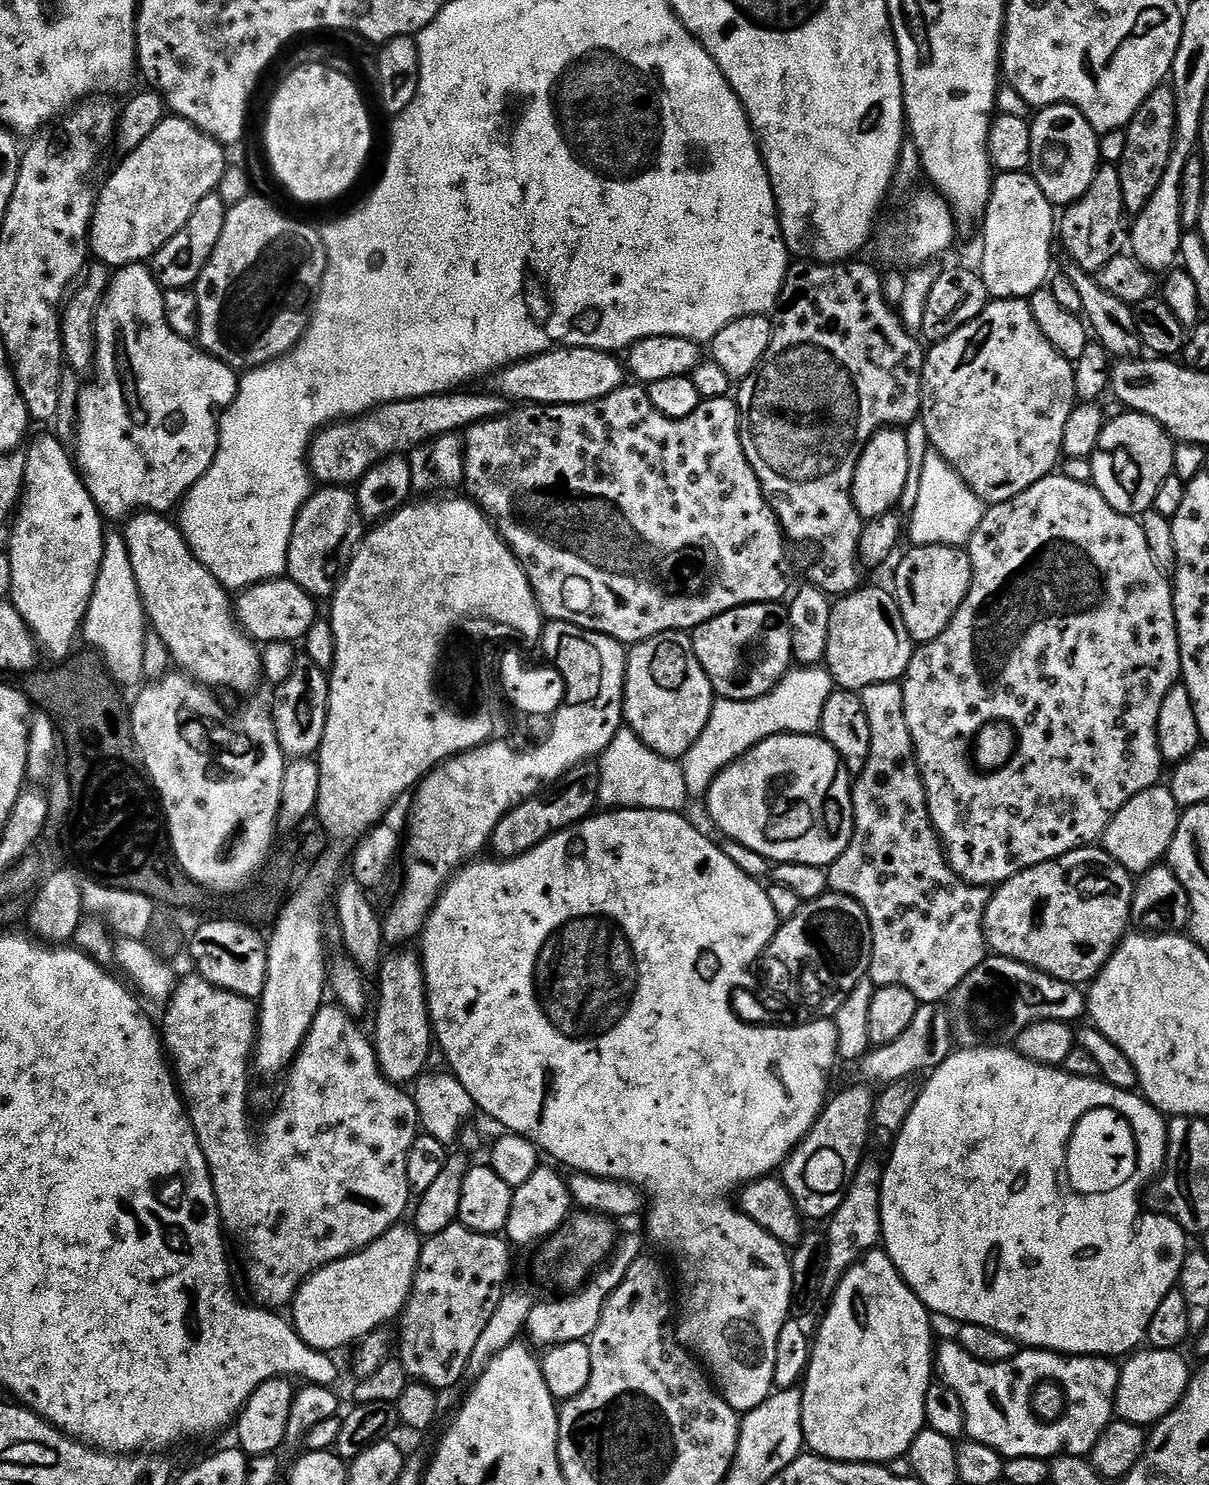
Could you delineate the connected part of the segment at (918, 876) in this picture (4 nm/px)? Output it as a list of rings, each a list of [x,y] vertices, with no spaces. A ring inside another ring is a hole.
[[[882,682],[859,693],[862,706],[866,710],[866,718],[870,721],[870,758],[866,758],[866,766],[855,777],[852,786],[852,837],[846,850],[827,869],[827,887],[842,896],[856,900],[862,906],[866,918],[870,922],[872,931],[872,957],[868,967],[868,976],[873,984],[885,988],[886,986],[902,986],[914,994],[914,998],[921,1005],[939,1005],[947,1001],[956,987],[963,982],[968,974],[974,970],[986,957],[984,942],[984,908],[988,905],[989,889],[984,886],[965,884],[953,874],[947,858],[944,856],[944,846],[940,843],[940,835],[932,829],[932,819],[928,813],[926,790],[916,765],[916,752],[912,749],[910,726],[906,726],[904,713],[904,689],[899,683]]]

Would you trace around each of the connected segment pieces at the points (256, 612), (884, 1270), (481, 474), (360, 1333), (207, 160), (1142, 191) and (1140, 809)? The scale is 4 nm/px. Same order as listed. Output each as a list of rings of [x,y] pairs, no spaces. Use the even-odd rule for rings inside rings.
[[[290,578],[263,580],[243,589],[235,597],[234,611],[236,619],[246,635],[251,636],[257,645],[270,642],[300,642],[318,619],[317,601],[302,586]]]
[[[873,1250],[864,1253],[862,1259],[852,1265],[840,1283],[831,1293],[832,1305],[820,1324],[820,1329],[814,1332],[814,1339],[810,1344],[808,1357],[808,1371],[802,1377],[801,1398],[801,1430],[803,1443],[817,1456],[825,1456],[827,1460],[845,1460],[847,1464],[878,1464],[887,1465],[888,1460],[896,1460],[907,1457],[910,1446],[918,1433],[924,1431],[926,1421],[926,1390],[934,1383],[934,1343],[932,1344],[932,1320],[924,1303],[914,1295],[910,1286],[900,1276],[900,1271],[894,1266],[894,1262],[883,1250]]]
[[[632,387],[636,388],[619,388],[605,400],[595,400],[589,404],[520,406],[517,412],[512,410],[493,420],[481,420],[463,433],[463,487],[470,499],[492,521],[504,543],[523,566],[541,612],[549,621],[561,620],[585,628],[587,632],[614,638],[625,646],[635,646],[663,632],[695,630],[710,618],[738,606],[783,601],[794,588],[792,560],[788,557],[790,544],[742,450],[740,409],[736,407],[735,399],[723,396],[706,400],[698,406],[698,410],[694,410],[694,414],[690,414],[690,418],[671,420],[654,410],[643,387]]]
[[[397,1226],[382,1234],[373,1244],[367,1244],[359,1252],[344,1256],[333,1264],[327,1264],[313,1272],[299,1288],[296,1289],[296,1299],[290,1305],[291,1323],[300,1339],[312,1348],[321,1352],[335,1353],[335,1348],[355,1345],[371,1332],[383,1329],[397,1319],[404,1311],[405,1304],[411,1294],[412,1283],[415,1280],[416,1268],[419,1266],[422,1237],[415,1227]]]
[[[175,114],[169,115],[156,127],[154,134],[142,142],[142,146],[123,157],[124,161],[113,170],[104,188],[102,184],[99,189],[90,229],[91,255],[109,264],[112,270],[124,268],[127,264],[151,261],[156,252],[162,250],[162,246],[166,246],[166,242],[170,242],[170,238],[174,238],[186,222],[190,222],[190,214],[194,214],[198,202],[215,193],[226,167],[224,152],[225,145],[199,132],[190,121],[182,120]]]
[[[1161,86],[1146,98],[1134,114],[1126,129],[1126,154],[1122,154],[1120,177],[1122,178],[1122,198],[1124,211],[1128,214],[1139,214],[1147,206],[1158,190],[1159,182],[1166,173],[1167,163],[1170,162],[1172,143],[1175,142],[1175,94],[1171,87]]]
[[[1167,786],[1147,788],[1139,792],[1110,822],[1104,831],[1102,847],[1127,872],[1143,874],[1157,867],[1167,857],[1174,834],[1180,825],[1182,809],[1174,802],[1174,794]]]

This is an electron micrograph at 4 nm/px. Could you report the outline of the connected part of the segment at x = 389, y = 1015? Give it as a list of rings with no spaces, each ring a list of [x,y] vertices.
[[[396,950],[393,956],[385,955],[382,963],[379,965],[378,973],[380,972],[380,997],[375,997],[374,1008],[376,1004],[376,1036],[374,1035],[374,1047],[376,1049],[376,1060],[380,1063],[382,1074],[393,1084],[397,1086],[408,1086],[413,1083],[427,1069],[428,1055],[431,1054],[432,1048],[434,1052],[434,1033],[432,1031],[432,1022],[428,1018],[428,999],[426,997],[426,989],[424,986],[424,969],[420,967],[420,957],[415,951],[404,952],[408,950]]]

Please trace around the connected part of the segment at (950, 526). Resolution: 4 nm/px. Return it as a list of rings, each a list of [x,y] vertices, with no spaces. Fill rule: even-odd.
[[[931,450],[925,452],[924,461],[918,464],[920,481],[914,484],[916,505],[912,508],[912,517],[906,520],[907,535],[912,535],[911,543],[916,546],[967,545],[974,530],[978,530],[982,522],[986,505],[978,498],[978,494],[974,494],[974,490],[970,490],[970,486],[966,486],[966,482],[950,467],[946,458]]]

